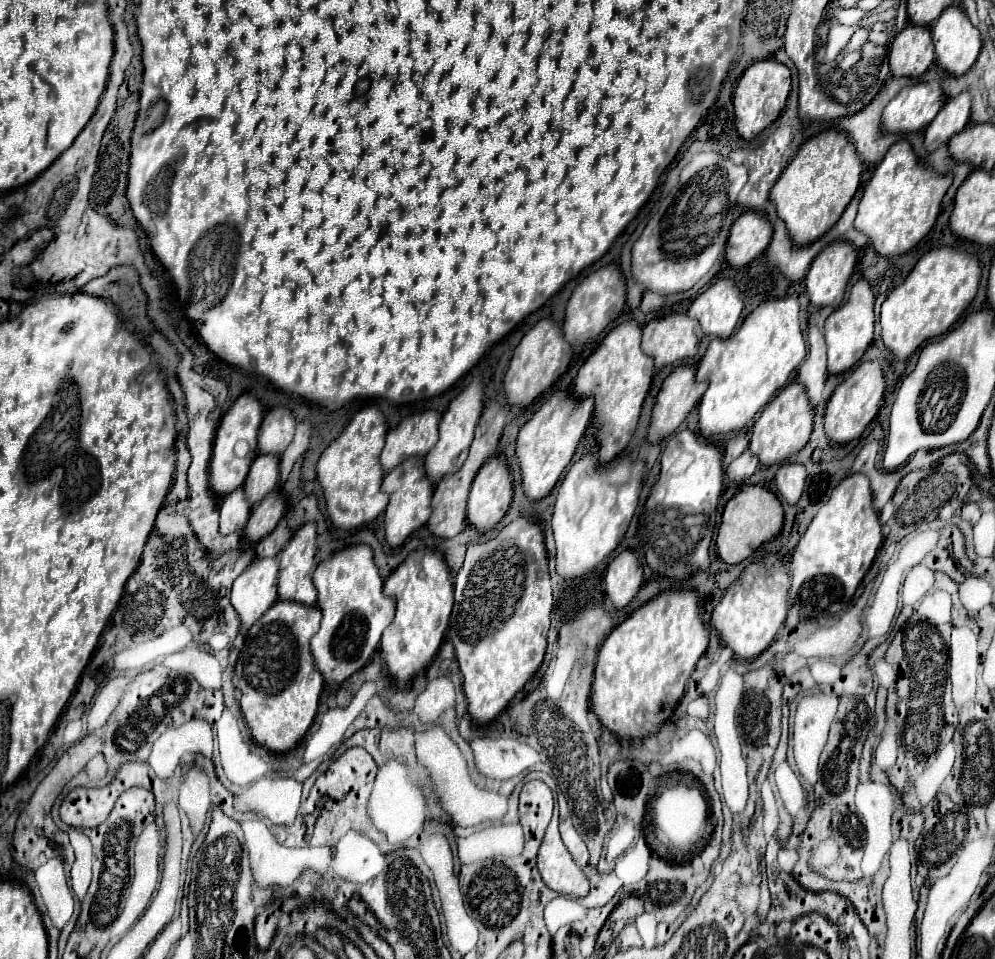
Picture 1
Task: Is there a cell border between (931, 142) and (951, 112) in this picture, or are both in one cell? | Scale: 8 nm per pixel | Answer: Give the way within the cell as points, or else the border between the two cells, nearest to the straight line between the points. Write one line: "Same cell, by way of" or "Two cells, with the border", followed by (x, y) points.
Same cell, by way of (943, 130)

